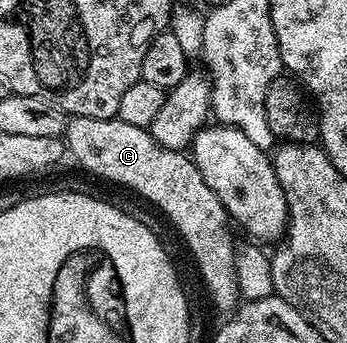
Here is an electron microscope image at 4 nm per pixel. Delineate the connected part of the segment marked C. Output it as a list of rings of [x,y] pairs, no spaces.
[[[80,115],[68,118],[65,147],[69,155],[72,155],[89,174],[127,187],[151,204],[157,205],[167,215],[185,241],[205,287],[219,310],[229,313],[240,304],[241,296],[236,281],[237,245],[233,243],[229,231],[230,216],[221,205],[220,198],[201,177],[200,170],[197,169],[194,160],[186,152],[165,149],[156,142],[148,128],[131,125],[129,122],[121,121],[118,117],[98,119],[97,117],[81,117]]]

